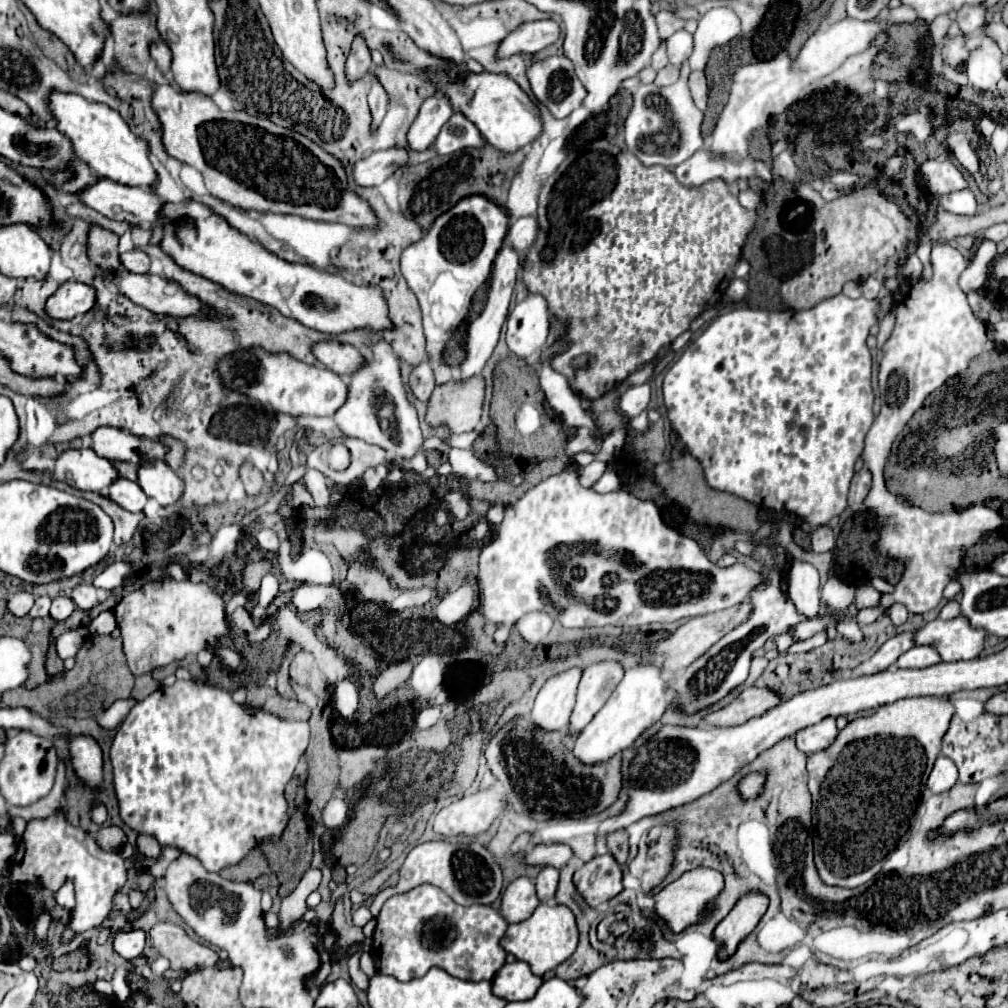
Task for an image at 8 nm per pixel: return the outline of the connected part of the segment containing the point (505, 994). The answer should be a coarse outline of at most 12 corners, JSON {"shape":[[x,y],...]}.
{"shape":[[527,962],[505,964],[491,980],[507,1002],[531,1000],[543,978]]}

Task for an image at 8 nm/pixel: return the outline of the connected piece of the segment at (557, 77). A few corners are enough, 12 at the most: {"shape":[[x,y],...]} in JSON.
{"shape":[[567,56],[531,64],[535,98],[569,116],[587,90]]}

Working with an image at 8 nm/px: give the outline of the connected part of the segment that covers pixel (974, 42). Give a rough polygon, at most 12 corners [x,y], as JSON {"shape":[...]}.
{"shape":[[979,32],[967,36],[965,72],[977,90],[1003,78],[999,46]]}

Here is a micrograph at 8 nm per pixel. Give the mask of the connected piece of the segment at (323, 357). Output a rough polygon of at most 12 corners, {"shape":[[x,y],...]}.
{"shape":[[335,340],[315,342],[311,352],[325,368],[349,376],[363,356]]}

